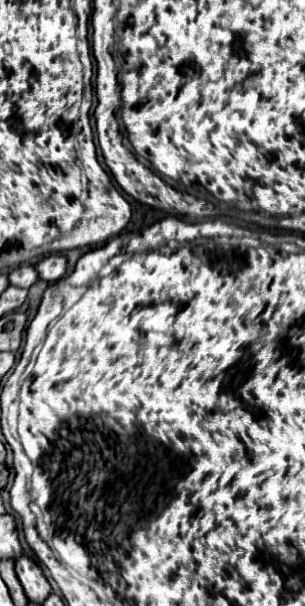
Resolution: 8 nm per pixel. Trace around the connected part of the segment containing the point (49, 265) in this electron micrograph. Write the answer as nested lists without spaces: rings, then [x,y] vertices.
[[[62,255],[44,257],[42,261],[38,261],[34,265],[34,269],[38,273],[38,279],[54,283],[54,281],[58,281],[66,273],[66,257],[62,257]]]

